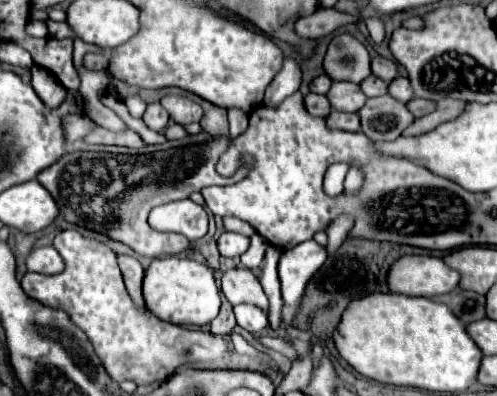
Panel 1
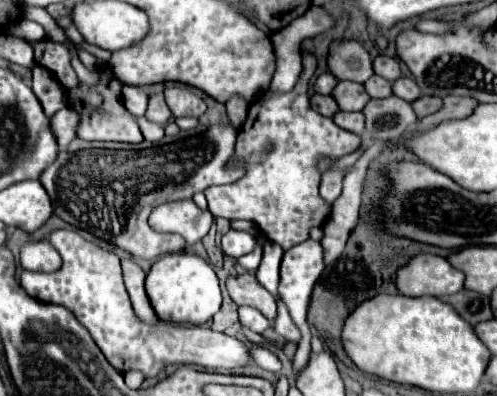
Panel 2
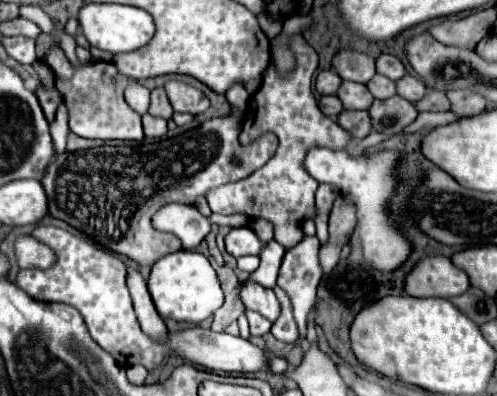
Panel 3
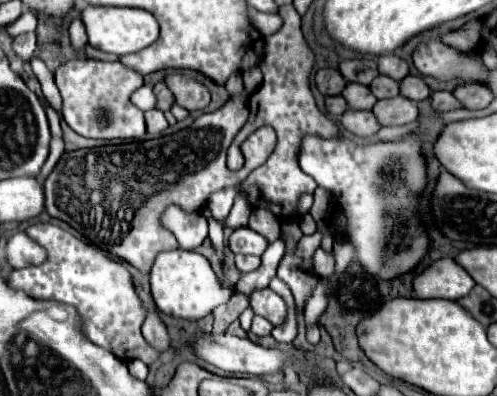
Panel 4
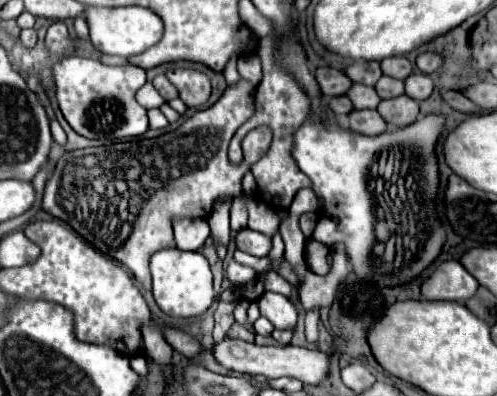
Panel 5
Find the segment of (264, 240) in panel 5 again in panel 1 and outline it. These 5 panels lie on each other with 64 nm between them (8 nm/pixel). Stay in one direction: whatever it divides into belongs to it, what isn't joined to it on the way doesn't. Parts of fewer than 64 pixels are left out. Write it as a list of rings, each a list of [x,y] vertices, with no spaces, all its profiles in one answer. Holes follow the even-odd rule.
[[[224,232],[218,238],[218,250],[222,256],[242,256],[248,250],[250,240],[236,232]]]

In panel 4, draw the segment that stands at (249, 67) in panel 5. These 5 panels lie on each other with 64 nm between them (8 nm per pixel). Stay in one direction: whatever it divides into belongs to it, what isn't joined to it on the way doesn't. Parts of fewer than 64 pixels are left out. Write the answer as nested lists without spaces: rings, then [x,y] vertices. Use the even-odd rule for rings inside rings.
[[[256,68],[256,70],[250,70],[250,72],[244,72],[244,88],[248,90],[248,92],[254,92],[256,88],[258,88],[258,84],[260,84],[260,70]]]

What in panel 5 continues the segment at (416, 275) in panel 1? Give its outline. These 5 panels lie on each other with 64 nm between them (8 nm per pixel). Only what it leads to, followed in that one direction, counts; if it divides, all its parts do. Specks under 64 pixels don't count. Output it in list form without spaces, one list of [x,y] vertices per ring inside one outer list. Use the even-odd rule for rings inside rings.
[[[446,260],[422,280],[422,296],[426,300],[454,300],[466,302],[478,290],[478,282],[468,274],[458,260]]]

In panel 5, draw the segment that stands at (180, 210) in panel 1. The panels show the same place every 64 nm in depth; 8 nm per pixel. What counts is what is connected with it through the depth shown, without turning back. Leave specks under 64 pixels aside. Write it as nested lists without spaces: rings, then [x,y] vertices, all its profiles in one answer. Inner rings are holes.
[[[176,218],[172,220],[172,228],[180,250],[198,250],[210,236],[206,218]]]

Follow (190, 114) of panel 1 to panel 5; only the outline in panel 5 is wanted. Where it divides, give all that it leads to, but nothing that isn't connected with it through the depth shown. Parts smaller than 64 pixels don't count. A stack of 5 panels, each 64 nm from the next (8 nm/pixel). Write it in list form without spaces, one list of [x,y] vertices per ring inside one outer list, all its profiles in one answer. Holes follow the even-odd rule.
[[[172,68],[166,72],[166,76],[178,88],[178,96],[188,108],[198,108],[208,102],[210,80],[202,72],[190,68]]]

